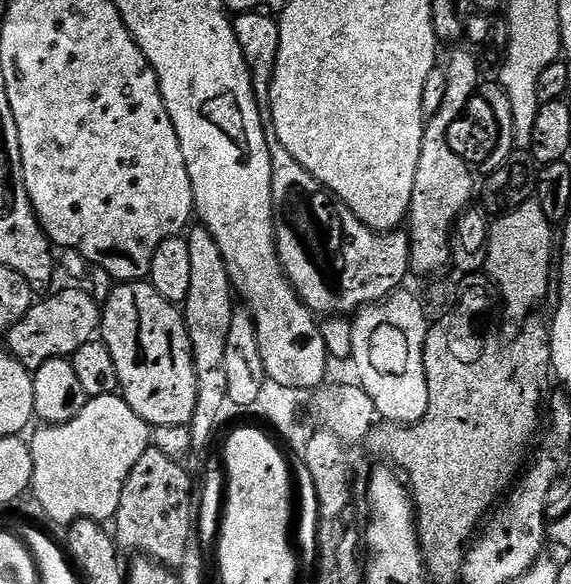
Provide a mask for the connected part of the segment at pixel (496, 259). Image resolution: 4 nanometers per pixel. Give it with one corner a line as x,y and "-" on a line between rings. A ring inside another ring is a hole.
535,201
519,205
519,209
508,211
492,224
487,246
487,272
497,282
505,298
505,315
514,325
528,320
534,314
533,306
549,291
549,266
555,263
553,231
554,224

